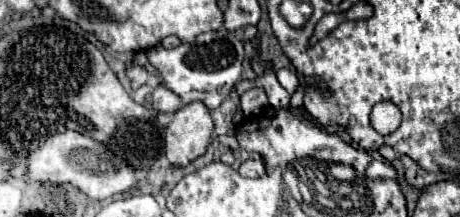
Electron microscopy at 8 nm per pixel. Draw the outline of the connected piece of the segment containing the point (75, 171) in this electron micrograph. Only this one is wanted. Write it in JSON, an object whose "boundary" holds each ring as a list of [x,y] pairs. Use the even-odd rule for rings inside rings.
{"boundary":[[[67,130],[63,134],[55,134],[43,142],[37,150],[27,156],[27,176],[37,182],[51,182],[51,184],[73,184],[81,192],[85,192],[93,200],[105,200],[113,194],[127,192],[135,188],[135,170],[123,164],[119,156],[103,148],[103,144],[83,136],[75,130]]]}

